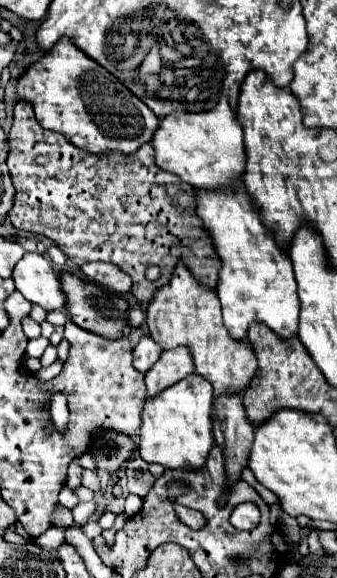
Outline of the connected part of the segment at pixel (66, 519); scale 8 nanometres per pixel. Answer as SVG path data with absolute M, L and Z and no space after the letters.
M57 504L54 513L51 516L51 521L54 526L69 528L74 525L72 510L67 509L61 504Z

